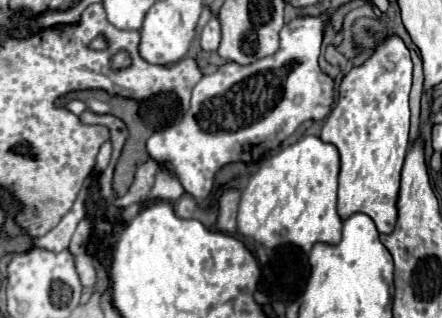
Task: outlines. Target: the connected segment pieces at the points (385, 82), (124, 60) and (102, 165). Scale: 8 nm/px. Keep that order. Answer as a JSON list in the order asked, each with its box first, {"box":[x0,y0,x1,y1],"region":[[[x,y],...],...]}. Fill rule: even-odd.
[{"box":[320,34,410,234],"region":[[[390,34],[374,46],[372,54],[360,66],[354,66],[342,78],[338,88],[338,102],[328,114],[320,134],[324,142],[334,144],[340,152],[340,218],[344,220],[350,214],[364,212],[376,222],[380,234],[390,234],[398,218],[396,198],[410,132],[410,88],[410,50],[398,34]]]},{"box":[110,50,132,70],"region":[[[124,50],[116,52],[112,58],[110,58],[110,66],[114,70],[122,70],[122,68],[128,68],[132,62],[130,62],[130,54],[124,54]]]},{"box":[97,140,112,173],"region":[[[108,140],[108,142],[104,142],[102,146],[100,146],[98,152],[98,169],[97,173],[101,173],[109,164],[112,153],[112,142]]]}]

